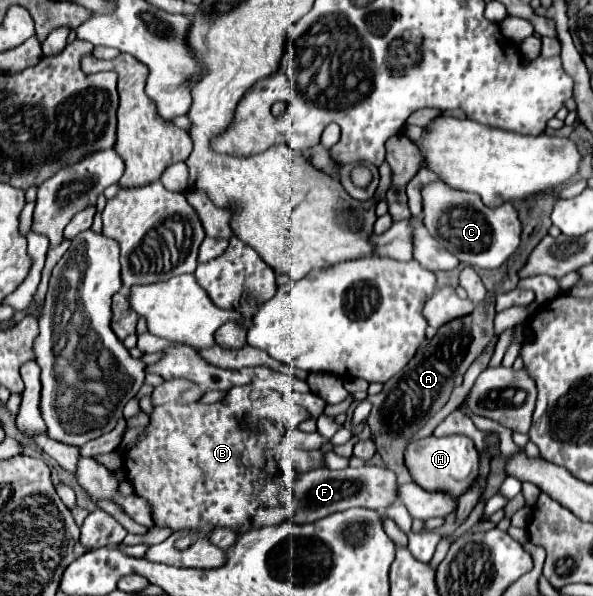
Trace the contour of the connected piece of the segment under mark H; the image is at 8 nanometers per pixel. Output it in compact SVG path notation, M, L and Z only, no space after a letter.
M450 435L450 437L424 437L406 449L406 467L412 479L426 491L434 493L448 493L452 499L464 495L474 481L480 477L480 453L466 439L464 435Z

